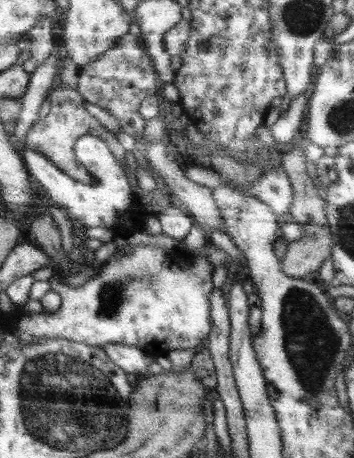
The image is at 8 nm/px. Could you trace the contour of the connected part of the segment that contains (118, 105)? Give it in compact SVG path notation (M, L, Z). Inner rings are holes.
M115 44L108 52L103 52L96 60L89 62L89 65L79 71L77 90L83 96L83 99L86 102L91 102L91 104L97 104L97 106L114 115L119 122L121 130L135 140L139 140L139 137L143 136L146 122L138 111L141 101L149 96L156 95L160 87L156 70L150 57L146 54L146 50L143 50L139 44Z

